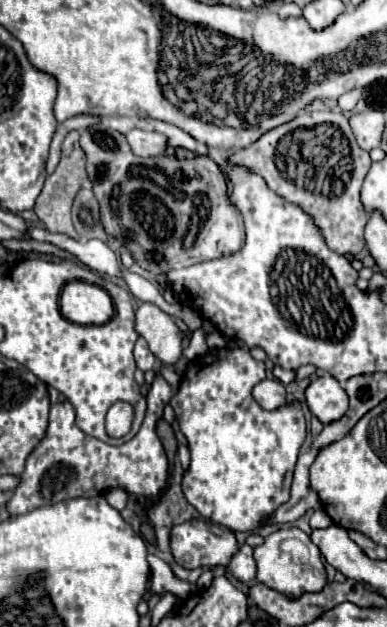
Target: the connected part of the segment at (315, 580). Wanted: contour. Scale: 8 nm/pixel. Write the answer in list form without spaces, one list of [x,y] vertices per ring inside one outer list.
[[[281,528],[271,536],[267,536],[265,542],[255,548],[255,562],[257,562],[255,578],[289,596],[303,594],[303,592],[317,592],[317,590],[323,590],[323,586],[327,584],[321,552],[311,542],[311,538],[299,528]]]

